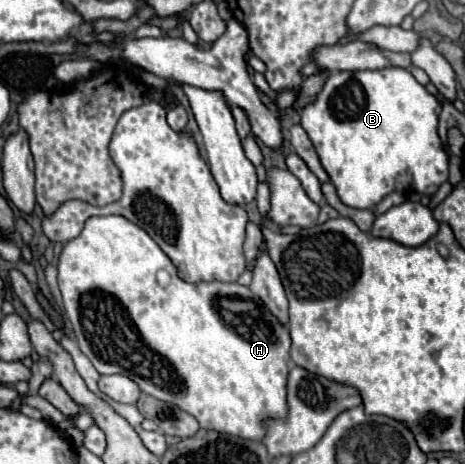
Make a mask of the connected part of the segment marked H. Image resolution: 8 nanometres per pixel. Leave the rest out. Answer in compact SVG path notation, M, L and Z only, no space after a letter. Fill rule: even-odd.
M105 215L105 217L89 217L85 221L83 231L79 233L79 237L67 241L61 249L61 255L57 263L58 285L63 297L63 311L67 313L67 319L73 327L73 333L77 337L79 349L89 357L89 361L95 365L95 369L103 375L111 375L111 373L119 373L125 375L129 379L133 379L137 383L137 387L141 387L141 393L151 395L155 399L167 401L167 403L175 403L179 405L183 411L191 413L199 425L203 429L213 429L219 433L229 433L229 435L237 435L243 439L263 439L265 435L265 427L263 427L263 419L279 419L287 415L287 363L289 363L289 347L291 347L291 339L289 339L289 331L277 321L277 317L261 303L261 299L257 299L257 295L251 293L249 287L243 287L239 283L221 283L221 281L209 281L209 283L185 283L179 275L177 275L177 267L171 263L171 259L161 251L161 247L135 223L127 221L121 215Z

